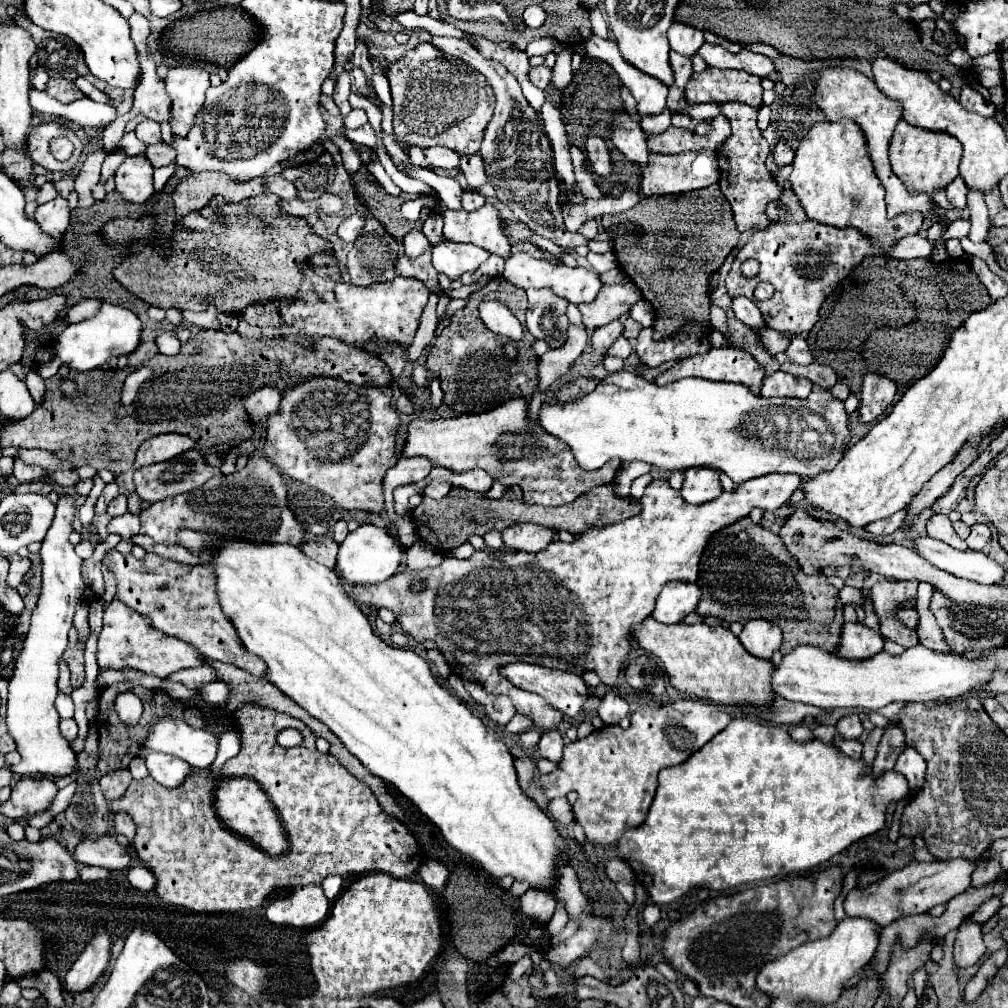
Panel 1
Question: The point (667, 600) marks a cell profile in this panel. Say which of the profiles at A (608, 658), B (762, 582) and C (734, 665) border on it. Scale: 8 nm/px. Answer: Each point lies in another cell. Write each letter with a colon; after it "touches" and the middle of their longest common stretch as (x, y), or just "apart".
A: touches (664, 586)
B: touches (700, 596)
C: touches (662, 622)

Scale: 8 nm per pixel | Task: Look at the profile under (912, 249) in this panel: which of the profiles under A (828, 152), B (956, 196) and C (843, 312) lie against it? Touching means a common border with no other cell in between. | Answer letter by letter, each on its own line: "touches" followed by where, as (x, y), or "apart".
A: touches (897, 239)
B: apart
C: touches (904, 258)

